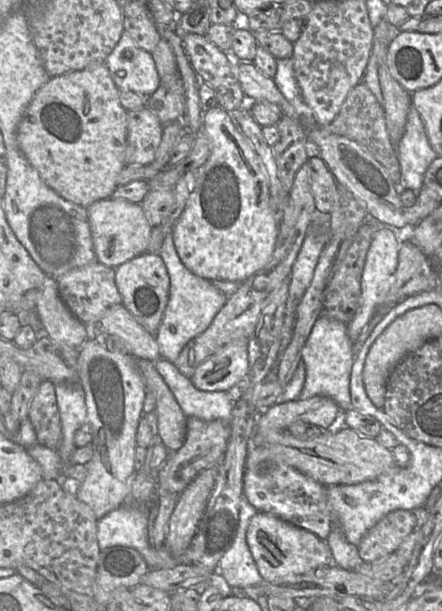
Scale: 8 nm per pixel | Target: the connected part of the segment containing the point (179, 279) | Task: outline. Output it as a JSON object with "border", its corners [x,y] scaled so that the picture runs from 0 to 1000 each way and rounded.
{"border":[[[389,380],[373,388],[360,417],[369,424],[385,453],[385,478],[382,493],[351,555],[364,584],[394,594],[419,565],[475,534],[516,486],[477,460],[441,450],[414,432],[396,408]]]}

